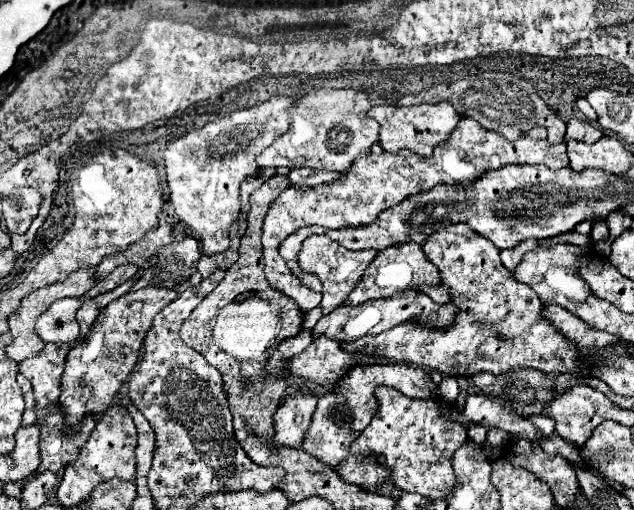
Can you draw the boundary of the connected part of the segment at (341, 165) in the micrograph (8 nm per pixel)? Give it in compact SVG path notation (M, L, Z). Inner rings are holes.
M320 89L306 93L292 103L288 133L256 157L258 167L310 167L344 173L356 157L368 155L372 145L378 143L380 125L368 117L370 107L366 93L354 89Z

